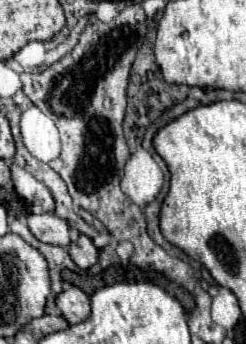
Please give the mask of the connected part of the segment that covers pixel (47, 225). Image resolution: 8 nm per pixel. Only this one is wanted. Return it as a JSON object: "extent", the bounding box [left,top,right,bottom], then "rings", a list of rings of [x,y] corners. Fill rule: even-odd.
{"extent":[27,212,71,248],"rings":[[[47,212],[47,214],[29,214],[27,224],[29,224],[29,230],[33,232],[33,236],[41,242],[63,246],[63,248],[67,248],[69,242],[71,242],[69,224],[63,218],[51,214],[51,212]]]}

